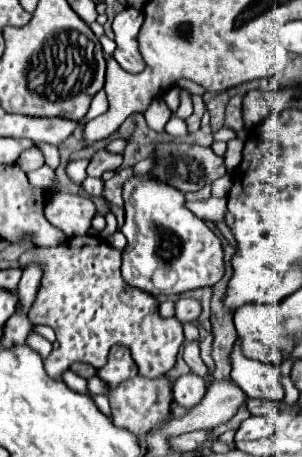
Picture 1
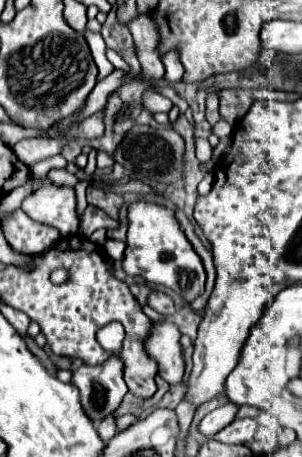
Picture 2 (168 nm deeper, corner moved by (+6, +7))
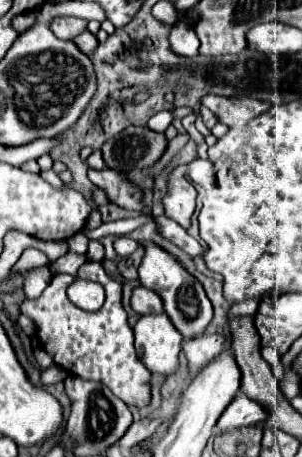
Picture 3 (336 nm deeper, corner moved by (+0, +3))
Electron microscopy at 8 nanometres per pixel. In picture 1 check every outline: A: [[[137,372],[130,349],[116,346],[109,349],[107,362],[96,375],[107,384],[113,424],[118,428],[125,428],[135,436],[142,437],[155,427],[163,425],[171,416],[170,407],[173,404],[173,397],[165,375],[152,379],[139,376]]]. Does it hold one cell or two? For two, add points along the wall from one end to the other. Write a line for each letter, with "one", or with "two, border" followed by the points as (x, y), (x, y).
A: two, border (136, 375), (125, 379), (109, 392)

